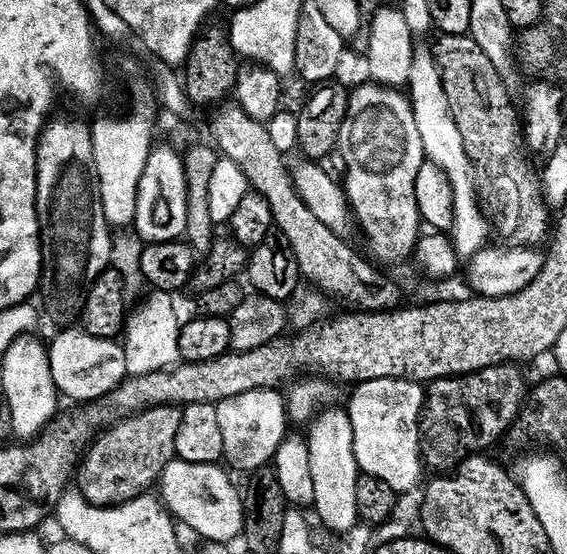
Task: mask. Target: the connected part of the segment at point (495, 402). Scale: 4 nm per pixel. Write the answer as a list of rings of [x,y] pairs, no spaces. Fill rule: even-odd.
[[[513,362],[498,363],[473,374],[453,374],[450,378],[436,378],[424,390],[424,409],[420,423],[420,437],[427,463],[446,468],[453,467],[472,454],[489,451],[489,446],[511,429],[515,418],[528,398],[528,382],[522,375],[521,365]]]

